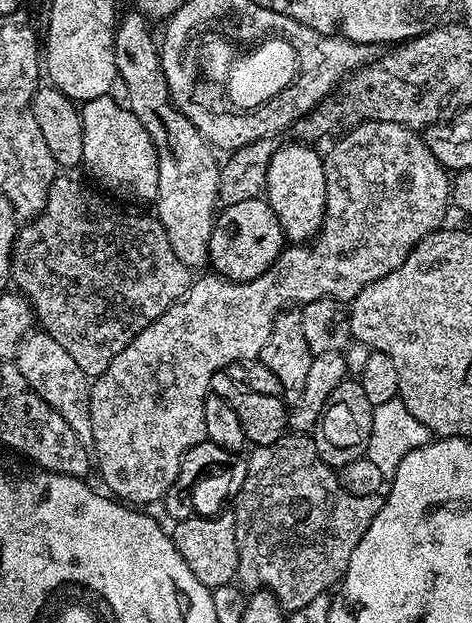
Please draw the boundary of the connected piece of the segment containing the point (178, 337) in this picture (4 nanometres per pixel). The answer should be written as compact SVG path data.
M360 122L358 126L354 126L352 130L342 133L340 137L336 139L337 142L333 147L330 148L329 151L324 151L323 161L325 163L325 183L327 184L327 200L325 201L325 219L323 220L323 224L321 225L321 230L317 234L317 237L312 239L308 244L289 244L284 247L281 251L281 255L276 258L276 260L269 265L267 268L267 272L263 272L259 276L255 276L255 280L247 280L246 282L233 282L229 278L222 278L220 274L215 274L212 272L206 272L202 278L194 277L189 284L189 291L175 303L172 308L170 308L167 312L163 312L163 316L159 316L159 320L155 320L149 327L143 328L141 332L133 340L131 340L131 344L128 344L127 348L124 348L117 356L115 356L111 360L111 364L108 364L107 370L102 372L101 375L94 377L91 382L90 388L90 410L91 410L91 425L92 425L92 433L93 442L91 445L92 453L95 455L95 470L98 470L101 473L101 478L105 481L104 489L108 491L110 495L114 499L120 500L126 504L132 504L137 508L149 508L149 505L152 502L160 503L162 499L165 497L165 493L170 490L171 487L175 484L175 480L179 476L179 468L183 464L183 460L185 459L185 454L191 449L195 448L199 445L200 442L206 441L205 437L205 425L203 424L203 404L205 403L205 397L210 394L209 385L211 384L211 376L215 376L215 372L219 372L220 370L225 370L229 365L233 362L239 362L242 360L257 360L260 359L261 353L263 352L263 348L267 344L267 340L271 336L271 328L273 327L273 322L276 320L278 314L290 309L300 307L302 304L306 302L310 302L311 300L319 300L320 298L337 298L342 304L352 303L353 298L355 296L359 296L359 292L363 292L363 288L367 288L367 284L371 284L375 280L379 280L383 276L387 276L391 272L395 272L395 268L399 268L399 264L403 264L403 260L407 260L407 256L411 251L415 249L419 243L426 238L429 234L433 233L434 230L438 229L442 225L441 222L445 218L445 209L450 209L451 206L451 178L447 173L444 166L439 164L439 160L435 160L435 156L431 152L431 148L427 148L427 144L425 143L424 137L416 130L409 130L407 126L400 126L397 123L385 123L385 122Z

